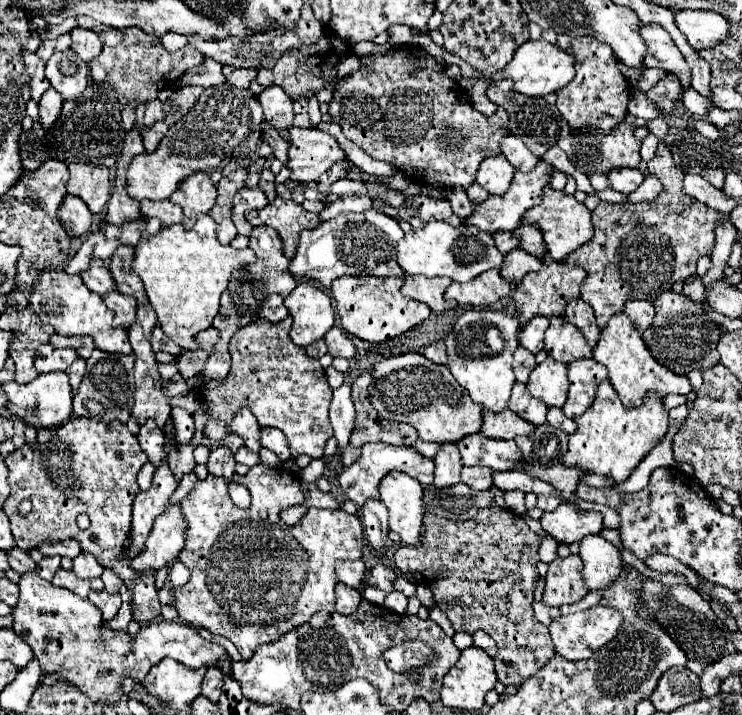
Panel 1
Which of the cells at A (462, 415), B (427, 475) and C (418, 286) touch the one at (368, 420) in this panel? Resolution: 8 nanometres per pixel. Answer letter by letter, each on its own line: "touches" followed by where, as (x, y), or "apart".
A: touches (384, 417)
B: touches (377, 441)
C: apart

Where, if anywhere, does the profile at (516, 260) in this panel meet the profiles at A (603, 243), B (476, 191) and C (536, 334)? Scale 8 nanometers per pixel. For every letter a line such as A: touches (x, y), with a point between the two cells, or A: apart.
A: apart
B: apart
C: apart

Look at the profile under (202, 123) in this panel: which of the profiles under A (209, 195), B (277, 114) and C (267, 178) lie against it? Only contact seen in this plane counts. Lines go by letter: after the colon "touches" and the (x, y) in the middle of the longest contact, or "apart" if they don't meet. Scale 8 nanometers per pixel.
A: touches (185, 178)
B: touches (261, 107)
C: apart

